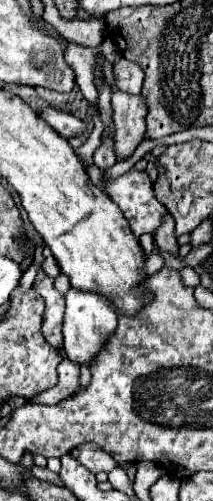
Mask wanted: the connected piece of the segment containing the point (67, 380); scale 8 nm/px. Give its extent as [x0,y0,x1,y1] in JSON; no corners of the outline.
[30,359,78,405]

